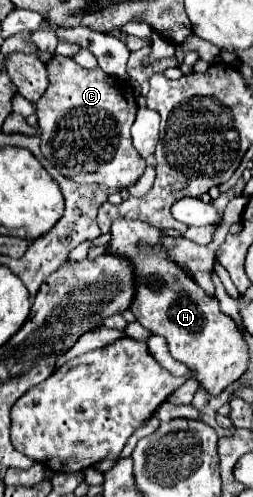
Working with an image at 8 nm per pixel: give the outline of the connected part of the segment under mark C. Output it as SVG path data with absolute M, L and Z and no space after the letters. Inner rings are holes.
M56 55L48 63L48 79L48 91L36 103L44 157L62 175L78 183L96 183L112 189L132 187L146 171L146 159L134 151L130 137L138 109L132 83L106 75L102 69L84 69L64 55Z

